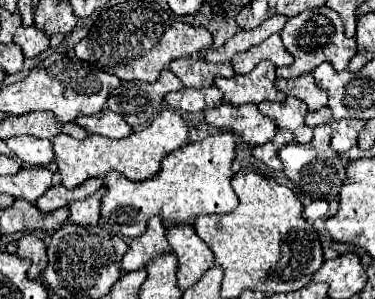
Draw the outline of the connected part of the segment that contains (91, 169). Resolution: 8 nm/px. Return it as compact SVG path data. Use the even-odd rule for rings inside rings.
M170 109L170 111L162 111L146 129L132 133L120 141L112 141L100 135L90 135L84 141L72 139L68 135L56 135L52 139L52 145L54 145L54 159L58 165L58 173L62 175L62 185L72 189L82 181L86 181L88 177L102 177L108 171L124 173L132 181L150 179L160 169L160 161L186 143L186 135L188 129L180 113Z

